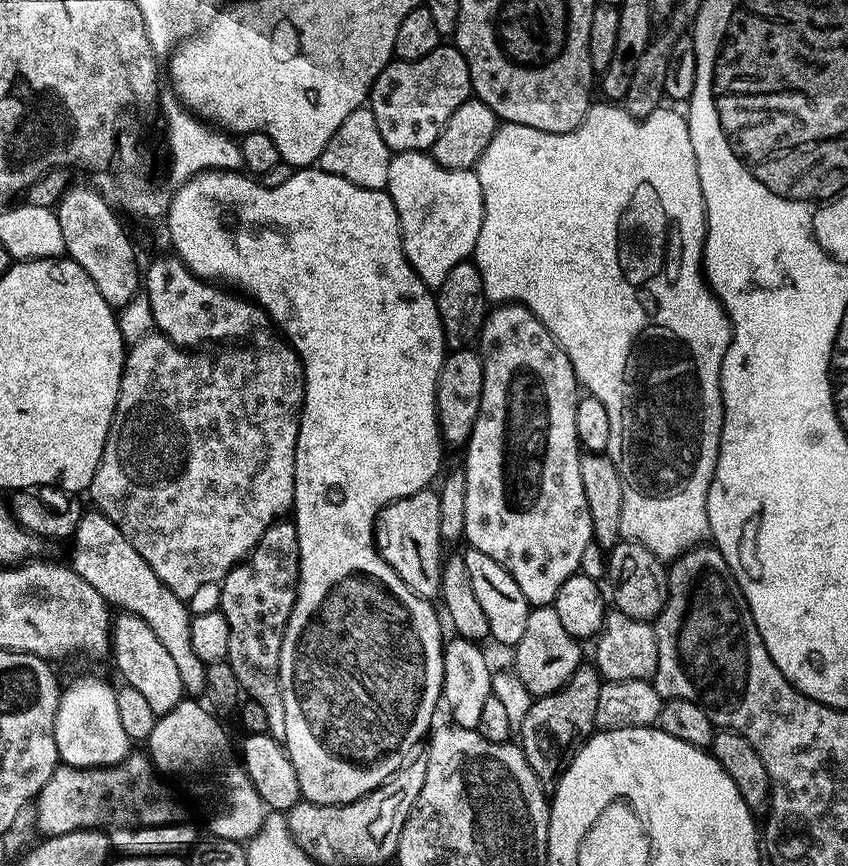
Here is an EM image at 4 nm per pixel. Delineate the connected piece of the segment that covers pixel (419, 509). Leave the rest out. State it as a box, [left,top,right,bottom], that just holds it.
[374,486,442,601]

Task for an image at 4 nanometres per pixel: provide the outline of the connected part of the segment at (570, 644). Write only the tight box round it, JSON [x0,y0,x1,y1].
[514,607,582,698]

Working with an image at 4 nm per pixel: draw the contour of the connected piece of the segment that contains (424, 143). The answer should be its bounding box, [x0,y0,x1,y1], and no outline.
[370,46,473,154]

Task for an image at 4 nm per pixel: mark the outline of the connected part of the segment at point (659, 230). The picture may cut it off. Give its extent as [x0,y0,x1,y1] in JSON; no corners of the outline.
[474,102,732,562]

